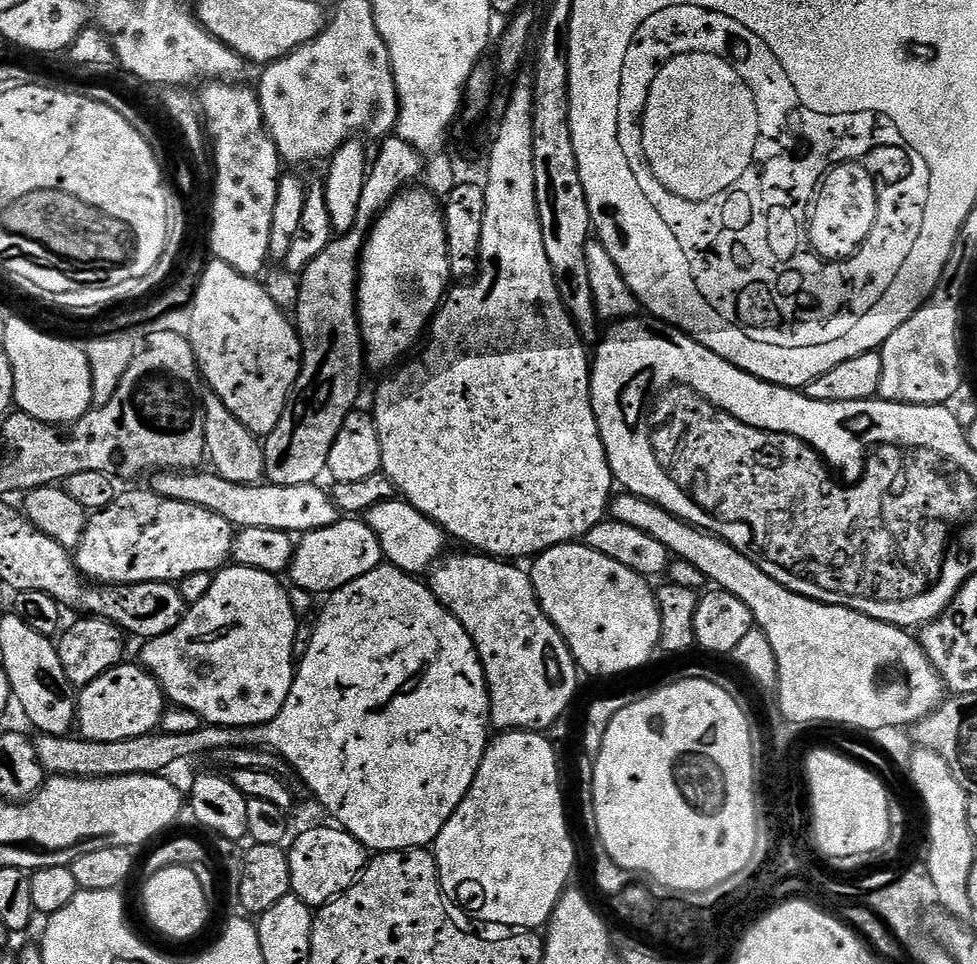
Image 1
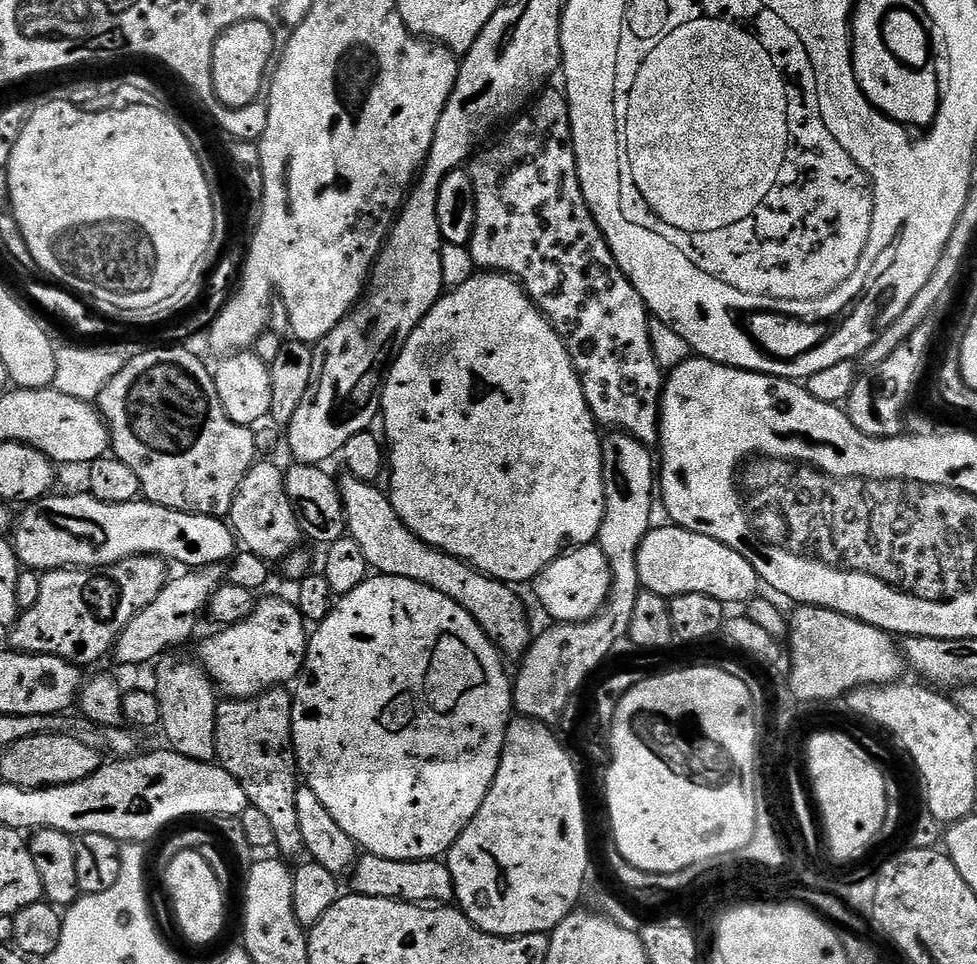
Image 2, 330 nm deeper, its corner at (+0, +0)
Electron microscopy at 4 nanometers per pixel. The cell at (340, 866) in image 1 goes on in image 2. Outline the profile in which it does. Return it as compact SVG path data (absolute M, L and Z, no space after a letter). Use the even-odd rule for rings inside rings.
M361 855L355 868L350 873L351 891L358 896L370 898L390 898L405 900L407 904L431 905L435 902L440 906L453 903L456 891L454 878L450 878L450 870L443 859L434 860L391 860L381 856Z

